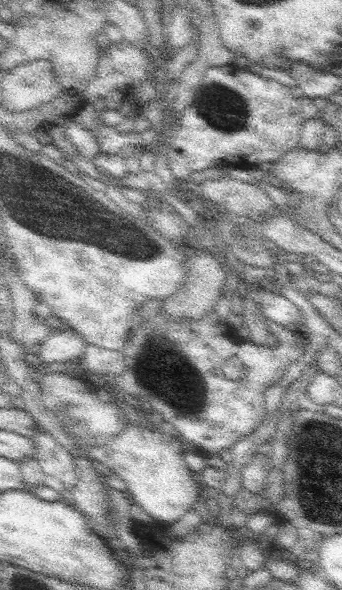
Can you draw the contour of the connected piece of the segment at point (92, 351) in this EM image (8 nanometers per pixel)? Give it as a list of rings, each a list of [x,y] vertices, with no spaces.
[[[86,345],[84,355],[80,359],[80,365],[84,367],[84,371],[90,375],[98,375],[98,373],[116,373],[122,375],[124,371],[124,357],[118,351],[110,351],[110,349],[102,349],[96,345]]]

